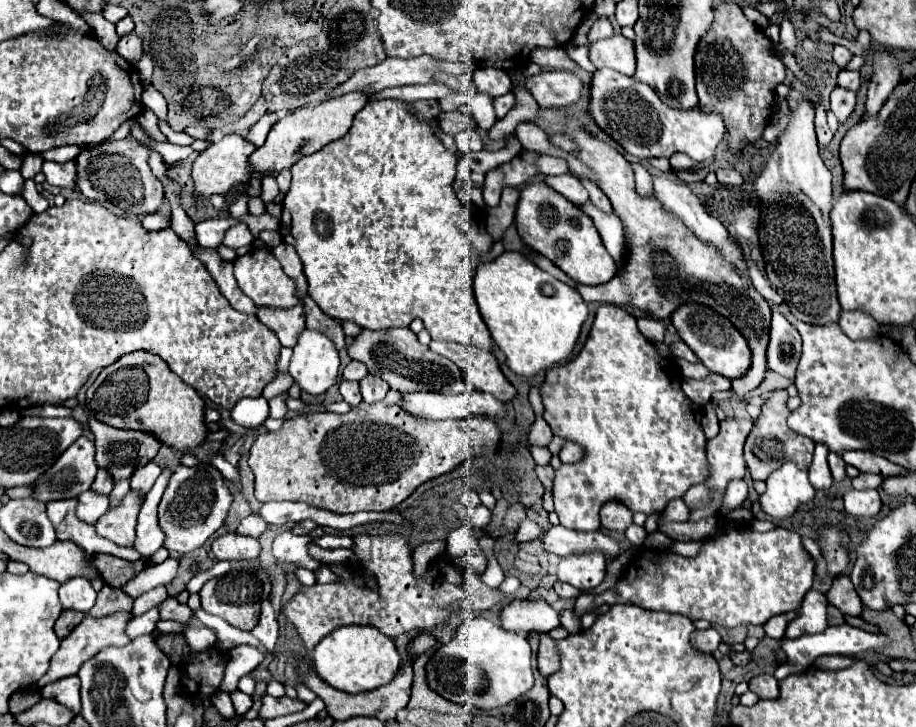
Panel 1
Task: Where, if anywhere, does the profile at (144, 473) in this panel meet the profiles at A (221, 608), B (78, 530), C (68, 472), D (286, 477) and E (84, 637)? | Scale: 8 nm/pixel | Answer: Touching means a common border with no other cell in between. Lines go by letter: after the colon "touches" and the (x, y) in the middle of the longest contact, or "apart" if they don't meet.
A: apart
B: apart
C: apart
D: apart
E: apart

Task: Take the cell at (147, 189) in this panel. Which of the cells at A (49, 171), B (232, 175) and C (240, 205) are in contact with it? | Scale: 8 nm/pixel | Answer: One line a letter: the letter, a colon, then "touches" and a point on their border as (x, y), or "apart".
A: touches (77, 173)
B: apart
C: apart

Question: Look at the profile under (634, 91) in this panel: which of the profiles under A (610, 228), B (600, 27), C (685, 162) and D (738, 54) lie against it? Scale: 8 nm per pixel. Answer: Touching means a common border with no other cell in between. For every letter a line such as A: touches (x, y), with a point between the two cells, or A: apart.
A: apart
B: apart
C: touches (686, 154)
D: touches (716, 112)

